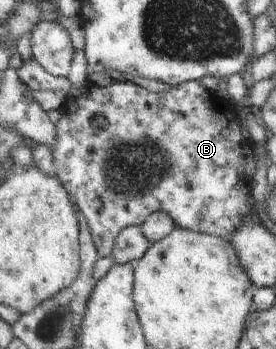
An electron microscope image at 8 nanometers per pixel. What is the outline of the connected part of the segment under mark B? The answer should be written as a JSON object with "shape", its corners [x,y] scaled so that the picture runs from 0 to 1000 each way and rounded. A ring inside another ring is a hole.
{"shape":[[[109,166],[83,178],[65,209],[76,229],[116,258],[188,258],[221,264],[243,278],[243,307],[217,318],[221,332],[203,352],[214,398],[188,433],[214,513],[250,553],[279,564],[279,585],[315,622],[366,736],[406,736],[420,682],[449,653],[511,648],[547,613],[565,607],[605,610],[634,633],[641,650],[815,685],[841,673],[841,665],[851,665],[851,656],[866,650],[866,639],[891,625],[928,625],[942,636],[909,587],[913,507],[920,507],[920,490],[928,490],[928,456],[920,456],[913,430],[917,410],[913,398],[902,398],[880,378],[884,364],[873,358],[870,335],[844,309],[851,295],[833,284],[822,287],[754,261],[710,229],[627,246],[609,266],[551,266],[522,249],[486,244],[475,226],[457,238],[420,235],[384,252],[359,249],[322,229],[308,229],[290,252],[268,249],[268,244],[257,249],[243,223],[199,218],[167,203],[130,166]]]}

